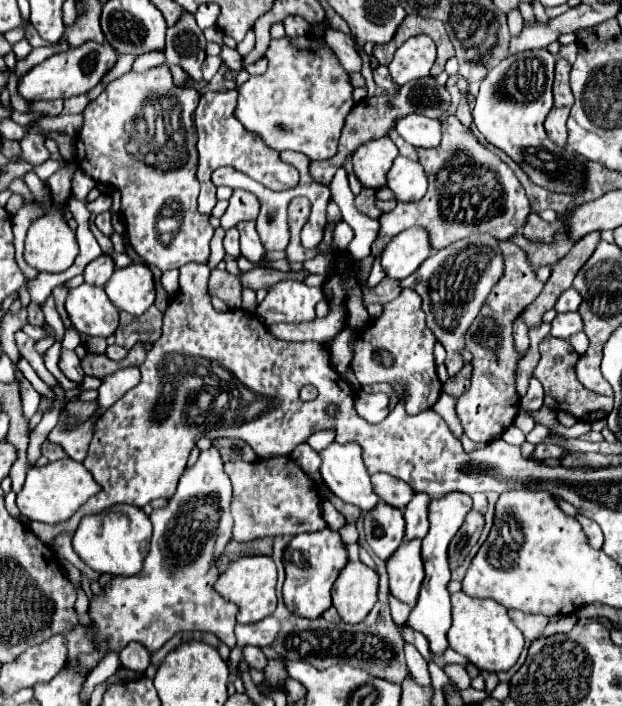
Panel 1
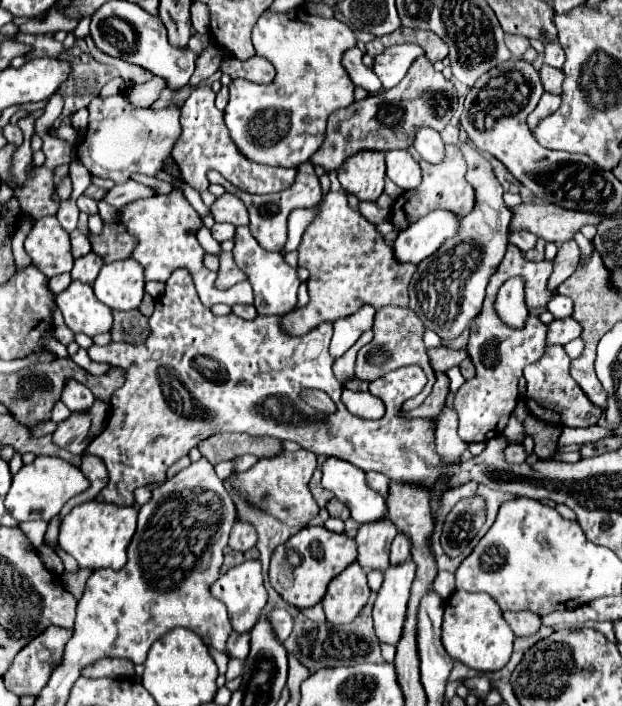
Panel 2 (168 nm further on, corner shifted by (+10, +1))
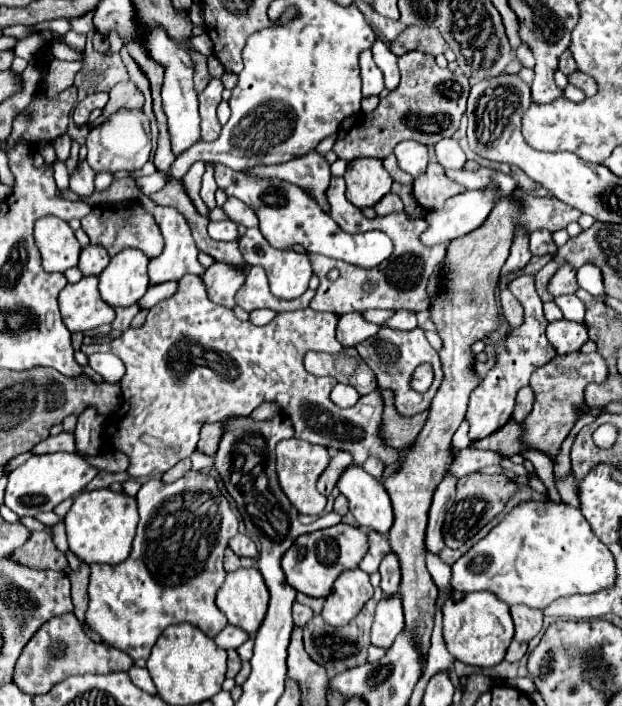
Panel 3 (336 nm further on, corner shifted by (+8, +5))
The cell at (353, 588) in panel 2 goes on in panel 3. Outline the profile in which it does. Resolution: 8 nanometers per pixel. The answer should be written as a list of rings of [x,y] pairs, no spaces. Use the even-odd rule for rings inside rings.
[[[360,568],[344,570],[334,582],[332,592],[326,596],[322,618],[330,622],[330,626],[346,626],[370,598],[370,576]]]

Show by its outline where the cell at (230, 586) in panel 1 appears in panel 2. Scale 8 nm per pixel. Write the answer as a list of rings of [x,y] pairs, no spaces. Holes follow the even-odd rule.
[[[248,560],[242,562],[240,566],[234,566],[232,570],[228,570],[226,574],[222,574],[214,584],[212,584],[212,596],[220,602],[224,602],[232,628],[236,632],[250,632],[252,626],[258,622],[258,618],[262,616],[262,608],[266,606],[268,594],[264,588],[264,580],[262,580],[262,570],[260,570],[260,562],[258,560]]]

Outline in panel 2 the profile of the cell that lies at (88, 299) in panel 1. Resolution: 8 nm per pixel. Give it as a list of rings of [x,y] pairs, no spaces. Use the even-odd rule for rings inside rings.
[[[72,282],[56,296],[56,304],[64,316],[64,324],[74,334],[86,334],[92,338],[100,332],[110,332],[112,312],[94,296],[90,284]]]

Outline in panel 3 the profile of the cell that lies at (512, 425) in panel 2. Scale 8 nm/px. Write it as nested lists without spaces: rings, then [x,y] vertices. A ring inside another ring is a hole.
[[[526,386],[518,392],[516,396],[516,408],[514,408],[514,414],[512,414],[512,420],[514,422],[524,422],[532,410],[532,402],[534,402],[534,394],[532,390]]]

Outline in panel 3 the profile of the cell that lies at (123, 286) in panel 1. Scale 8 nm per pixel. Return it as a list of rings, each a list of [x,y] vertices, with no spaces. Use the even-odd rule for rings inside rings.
[[[124,250],[116,254],[104,268],[100,278],[100,296],[110,306],[132,306],[148,290],[148,256],[140,250]]]

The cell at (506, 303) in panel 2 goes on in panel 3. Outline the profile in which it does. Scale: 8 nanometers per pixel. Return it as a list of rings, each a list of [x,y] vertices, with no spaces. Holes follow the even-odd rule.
[[[518,232],[516,240],[512,244],[512,254],[510,254],[510,258],[506,260],[506,264],[502,268],[502,276],[508,276],[512,272],[522,270],[528,264],[530,258],[532,258],[532,254],[528,250],[528,236],[524,232]]]

